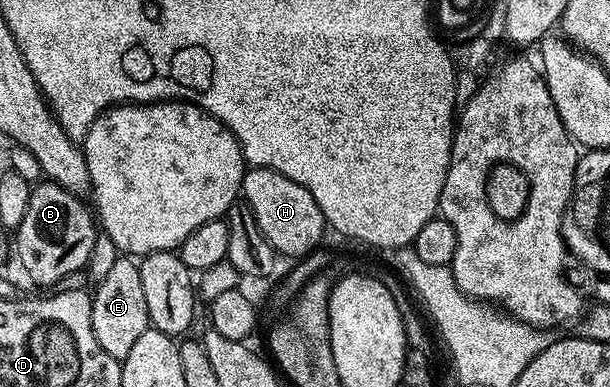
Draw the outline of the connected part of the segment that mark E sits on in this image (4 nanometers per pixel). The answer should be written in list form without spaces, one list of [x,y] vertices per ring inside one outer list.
[[[118,257],[114,264],[102,275],[98,288],[93,288],[90,304],[92,305],[92,333],[100,341],[100,349],[114,360],[121,361],[128,357],[132,345],[136,345],[140,333],[151,330],[148,317],[148,300],[144,298],[144,285],[140,282],[138,263],[130,257]]]

